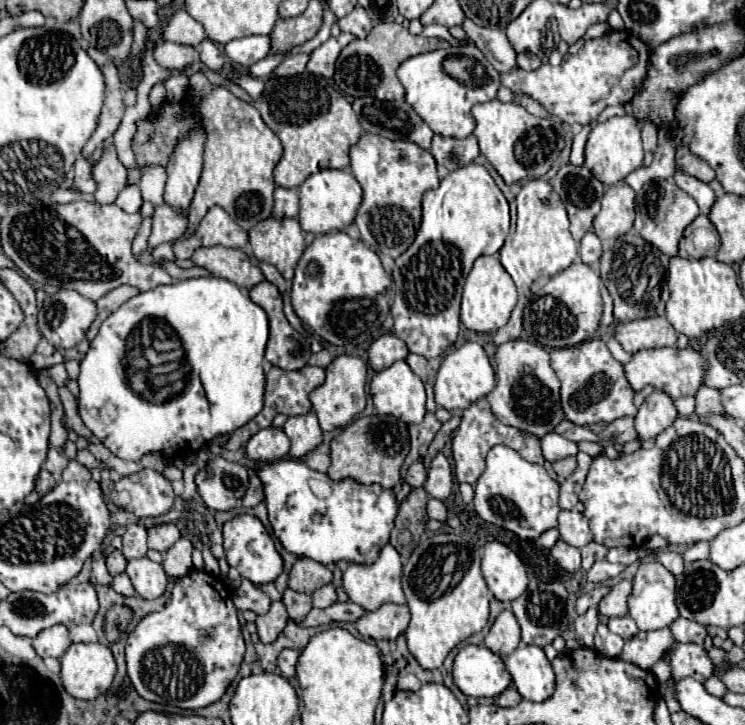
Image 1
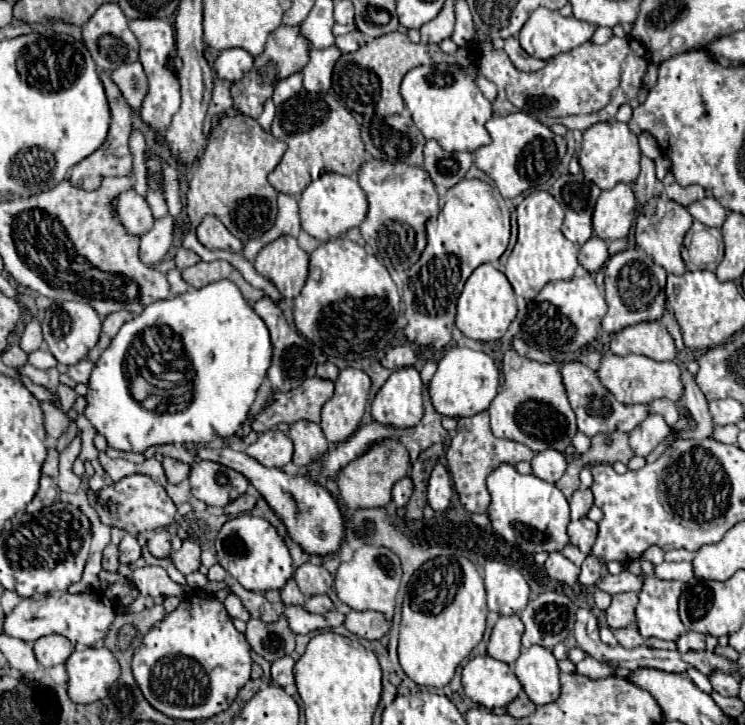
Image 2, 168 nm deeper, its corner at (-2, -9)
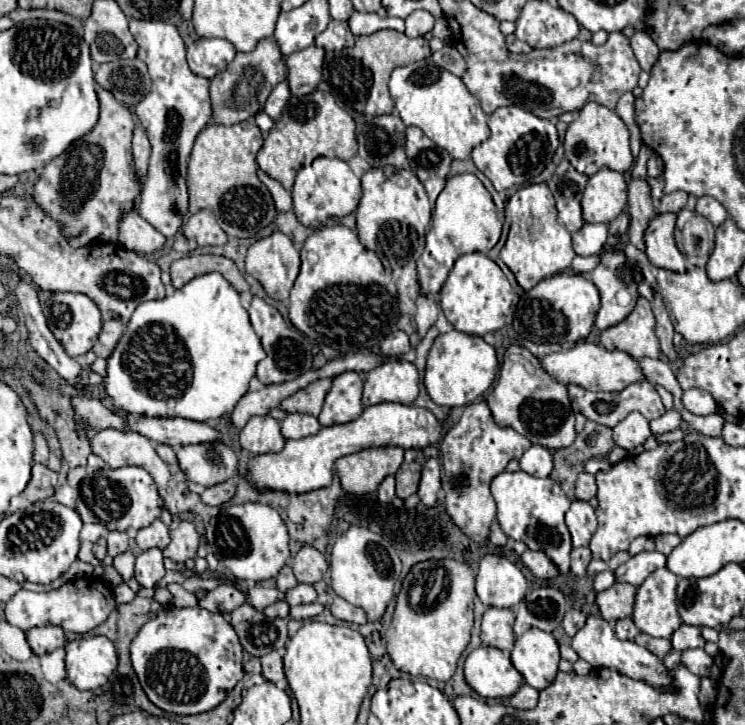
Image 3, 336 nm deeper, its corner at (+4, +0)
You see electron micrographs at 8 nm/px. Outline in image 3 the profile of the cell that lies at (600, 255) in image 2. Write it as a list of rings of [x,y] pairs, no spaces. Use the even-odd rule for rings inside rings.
[[[585,223],[577,233],[573,233],[573,247],[575,253],[581,257],[597,255],[603,249],[603,243],[607,243],[607,225],[603,223]]]

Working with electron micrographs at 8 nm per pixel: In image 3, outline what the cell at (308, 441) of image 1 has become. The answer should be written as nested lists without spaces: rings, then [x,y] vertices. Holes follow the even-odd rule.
[[[289,413],[281,421],[281,433],[285,439],[303,439],[303,437],[315,435],[319,429],[321,429],[319,421],[303,413]]]

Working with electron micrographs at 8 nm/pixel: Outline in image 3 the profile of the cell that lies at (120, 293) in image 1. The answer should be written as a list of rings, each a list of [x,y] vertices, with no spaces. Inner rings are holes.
[[[109,319],[109,321],[103,321],[103,327],[101,327],[101,333],[99,333],[99,343],[93,345],[93,353],[97,357],[103,357],[107,359],[115,347],[115,343],[119,341],[119,337],[123,335],[125,331],[125,325],[121,323],[121,319]]]

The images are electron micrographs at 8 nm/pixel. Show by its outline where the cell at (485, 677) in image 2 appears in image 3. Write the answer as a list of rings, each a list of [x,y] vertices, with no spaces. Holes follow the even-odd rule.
[[[479,647],[469,653],[463,673],[469,687],[487,699],[511,697],[523,683],[509,655],[495,647]]]

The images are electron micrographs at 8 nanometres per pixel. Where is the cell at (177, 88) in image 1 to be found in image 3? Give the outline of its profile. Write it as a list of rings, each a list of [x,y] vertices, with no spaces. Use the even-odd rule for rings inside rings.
[[[131,19],[129,29],[139,45],[137,57],[147,63],[151,77],[149,95],[137,103],[135,113],[141,125],[147,129],[151,141],[151,161],[149,175],[143,183],[143,191],[137,199],[139,215],[149,221],[159,233],[171,239],[187,213],[187,159],[191,155],[193,141],[197,133],[211,123],[211,95],[209,83],[211,79],[195,75],[185,59],[185,45],[179,37],[177,29],[165,21],[145,21]]]

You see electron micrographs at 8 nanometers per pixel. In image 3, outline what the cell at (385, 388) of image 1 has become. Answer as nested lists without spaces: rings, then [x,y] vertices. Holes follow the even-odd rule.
[[[391,359],[371,369],[365,377],[363,407],[377,403],[411,405],[419,395],[419,375],[413,363]]]

